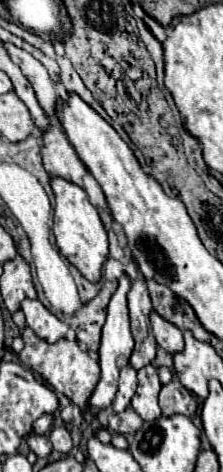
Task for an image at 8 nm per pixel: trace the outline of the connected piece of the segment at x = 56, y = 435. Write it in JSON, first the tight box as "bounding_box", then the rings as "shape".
{"bounding_box":[48,425,72,455],"shape":[[[64,425],[50,429],[50,431],[48,431],[48,439],[52,441],[54,451],[64,453],[64,455],[70,453],[70,449],[72,449],[72,439],[70,439],[70,433],[68,433],[68,429],[66,429]]]}

